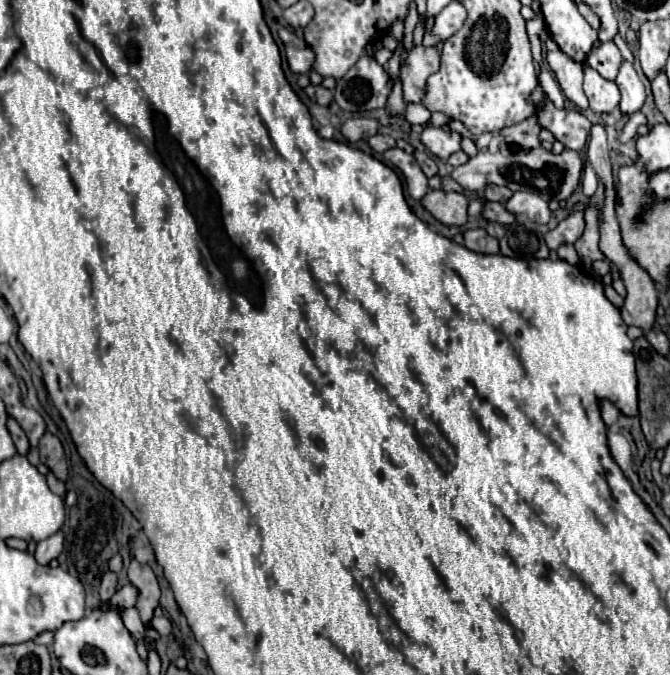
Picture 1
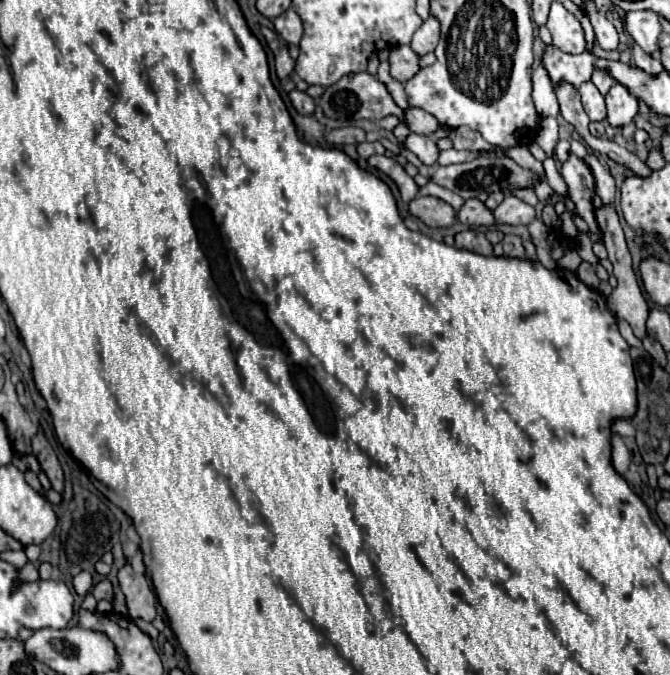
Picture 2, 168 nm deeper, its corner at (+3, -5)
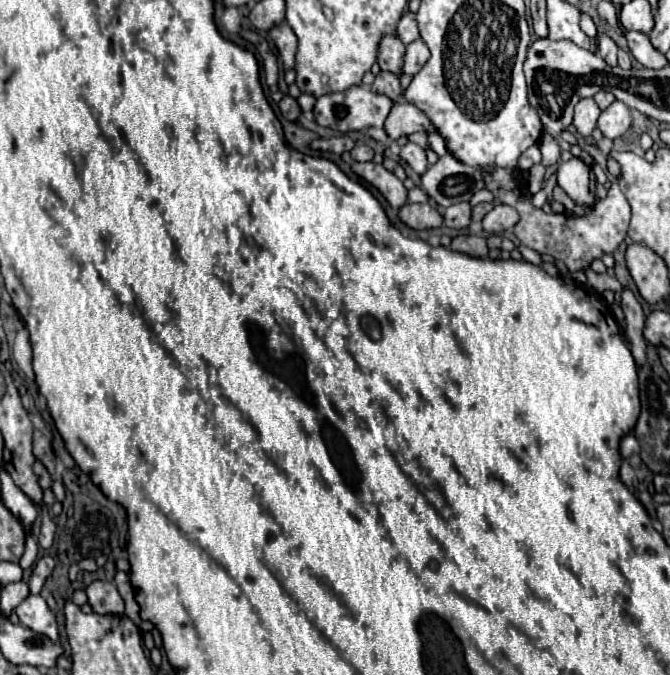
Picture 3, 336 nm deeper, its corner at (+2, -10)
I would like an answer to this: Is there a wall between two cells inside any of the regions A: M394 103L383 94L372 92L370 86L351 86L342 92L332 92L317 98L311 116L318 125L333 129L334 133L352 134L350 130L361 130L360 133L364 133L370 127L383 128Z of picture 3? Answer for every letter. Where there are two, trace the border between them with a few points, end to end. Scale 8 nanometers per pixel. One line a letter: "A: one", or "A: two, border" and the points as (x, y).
A: one

